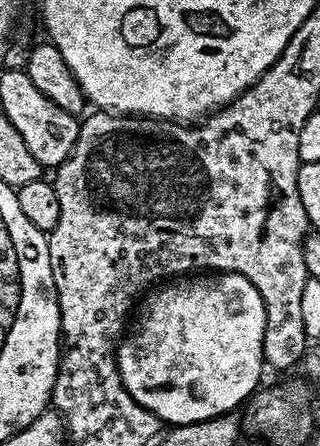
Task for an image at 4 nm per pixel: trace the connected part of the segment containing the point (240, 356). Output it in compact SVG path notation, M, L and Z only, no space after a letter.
M201 272L196 276L181 276L176 280L166 281L162 286L165 286L162 290L154 289L144 299L144 302L146 301L145 311L137 318L137 331L134 334L126 333L120 339L117 370L121 373L125 390L131 392L131 396L138 404L150 410L155 417L161 419L162 423L168 424L170 427L206 422L212 418L219 418L222 414L236 411L236 406L239 404L241 406L258 389L259 384L257 384L257 381L261 378L261 370L264 371L266 369L265 353L263 352L265 305L255 288L255 284L251 284L251 280L247 280L241 274Z

